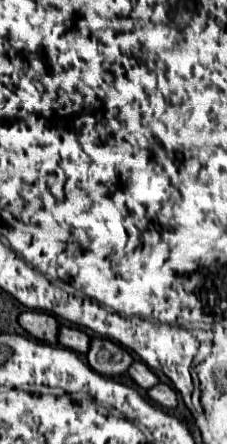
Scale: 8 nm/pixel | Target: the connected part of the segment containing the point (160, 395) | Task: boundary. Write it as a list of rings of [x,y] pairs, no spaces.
[[[158,384],[158,386],[150,388],[150,390],[148,390],[148,396],[150,396],[156,404],[160,404],[162,408],[168,408],[168,410],[176,408],[176,404],[178,404],[176,390],[174,390],[172,386],[168,386],[168,384]]]

